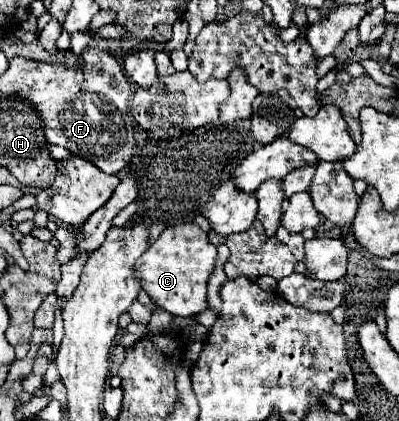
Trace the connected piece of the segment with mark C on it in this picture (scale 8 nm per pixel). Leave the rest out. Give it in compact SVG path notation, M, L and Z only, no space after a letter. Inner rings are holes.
M195 223L167 227L159 239L137 259L135 269L143 291L171 315L189 317L207 309L207 281L215 269L217 247L209 243L207 233Z

